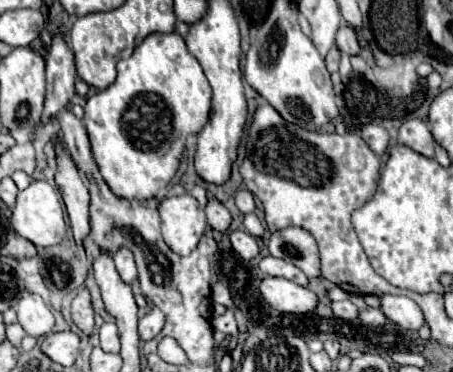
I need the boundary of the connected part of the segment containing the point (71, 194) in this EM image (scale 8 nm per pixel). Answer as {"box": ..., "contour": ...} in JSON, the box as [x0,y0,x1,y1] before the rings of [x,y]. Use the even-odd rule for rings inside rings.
{"box":[55,150,91,244],"contour":[[[57,150],[55,182],[59,186],[63,202],[67,206],[67,214],[71,220],[71,230],[73,230],[75,242],[83,244],[83,240],[91,232],[91,224],[87,218],[87,184],[83,182],[77,166],[65,154],[65,150]]]}

